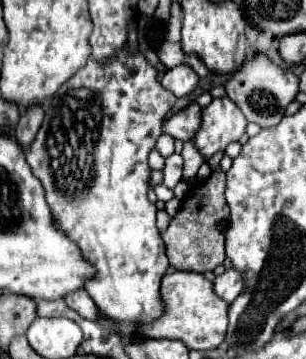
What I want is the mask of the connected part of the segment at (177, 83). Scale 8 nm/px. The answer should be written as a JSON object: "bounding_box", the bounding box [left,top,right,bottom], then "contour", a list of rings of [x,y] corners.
{"bounding_box":[162,65,198,99],"contour":[[[176,65],[168,69],[168,73],[162,79],[162,87],[166,87],[170,93],[174,93],[176,99],[182,99],[190,95],[198,85],[198,75],[188,65]]]}

